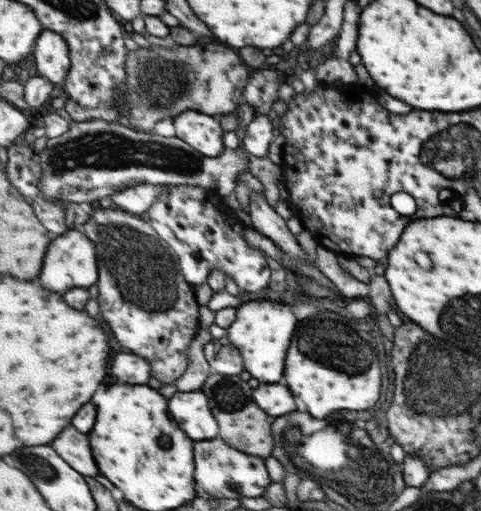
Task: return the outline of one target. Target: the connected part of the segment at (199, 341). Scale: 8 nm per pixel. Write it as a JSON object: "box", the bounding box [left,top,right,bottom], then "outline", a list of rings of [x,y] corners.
{"box":[176,329,212,392],"outline":[[[199,329],[198,334],[194,336],[193,346],[188,352],[188,368],[180,380],[176,380],[176,388],[180,392],[194,392],[200,390],[204,383],[210,378],[211,364],[205,353],[205,346],[212,339],[210,332]]]}

